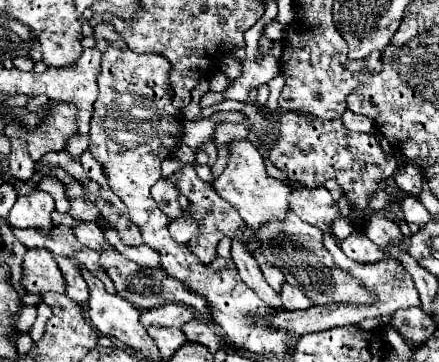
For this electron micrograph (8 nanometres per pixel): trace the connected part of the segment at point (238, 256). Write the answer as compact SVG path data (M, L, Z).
M232 239L232 261L236 263L236 269L242 277L242 281L270 307L276 307L278 311L282 311L282 301L280 295L264 281L260 265L256 265L256 259L252 257L252 251L248 249L248 245L244 245L244 241L240 239Z

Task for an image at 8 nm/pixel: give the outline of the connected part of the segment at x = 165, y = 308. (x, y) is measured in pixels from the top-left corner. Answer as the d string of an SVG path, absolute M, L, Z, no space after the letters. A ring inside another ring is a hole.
M162 305L150 311L142 311L140 321L144 323L144 327L148 325L162 325L162 327L180 327L184 325L184 321L192 321L194 313L192 309L184 307L184 305Z

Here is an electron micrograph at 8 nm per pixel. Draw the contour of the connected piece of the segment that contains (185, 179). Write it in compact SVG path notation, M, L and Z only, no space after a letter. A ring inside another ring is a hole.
M184 165L182 169L178 169L178 171L174 173L174 185L178 187L180 193L186 193L186 197L188 197L188 201L191 203L189 210L184 211L182 216L192 217L192 219L196 219L196 221L202 223L202 227L200 227L200 233L202 233L202 235L200 235L198 239L188 241L188 247L198 255L198 259L200 259L202 263L210 263L210 261L216 257L216 251L214 251L216 243L218 243L224 235L232 239L234 233L240 229L240 225L242 225L244 221L242 221L240 215L214 191L214 187L212 187L210 183L204 183L202 179L198 179L198 175L196 175L196 171L194 171L194 165Z

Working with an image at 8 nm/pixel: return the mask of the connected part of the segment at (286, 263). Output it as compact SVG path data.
M288 211L288 217L284 221L270 221L270 225L264 225L264 229L254 231L260 241L260 253L264 253L264 259L270 265L276 265L284 277L286 283L298 287L314 305L330 305L330 303L372 303L376 301L376 295L370 293L358 279L344 273L334 261L328 249L322 245L322 231L304 223L300 217L296 217L292 211Z

